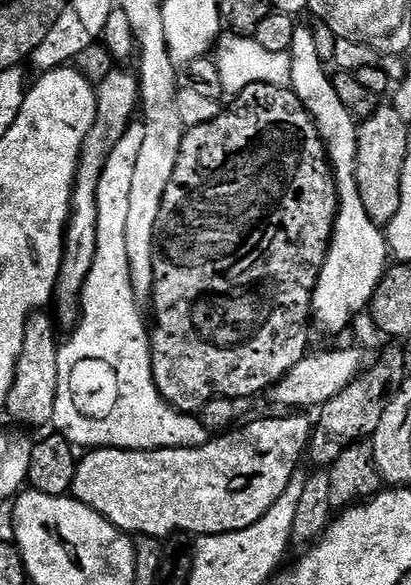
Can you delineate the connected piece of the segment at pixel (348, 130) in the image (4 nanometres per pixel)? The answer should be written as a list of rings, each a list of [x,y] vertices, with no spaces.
[[[296,59],[296,63],[290,63],[290,85],[302,105],[309,111],[310,116],[317,124],[318,133],[327,145],[327,156],[331,161],[331,168],[338,183],[339,207],[337,219],[334,222],[333,239],[330,241],[329,251],[326,253],[324,267],[318,277],[317,287],[314,288],[313,303],[311,305],[312,323],[318,330],[336,337],[339,333],[347,330],[352,324],[352,319],[362,310],[369,306],[382,276],[388,267],[386,261],[386,241],[381,233],[381,228],[368,215],[364,207],[362,196],[357,185],[358,171],[358,125],[340,97],[336,93],[331,76],[325,73],[325,62],[320,59]]]

